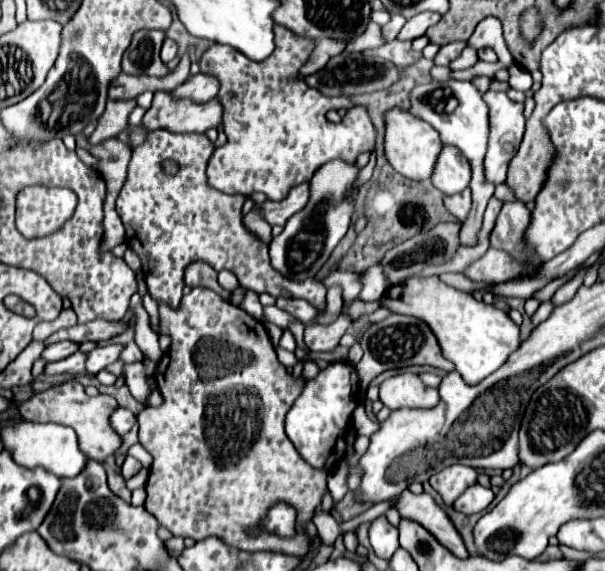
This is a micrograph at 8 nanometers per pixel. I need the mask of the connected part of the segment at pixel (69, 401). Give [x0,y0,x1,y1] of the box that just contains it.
[20,381,122,463]

